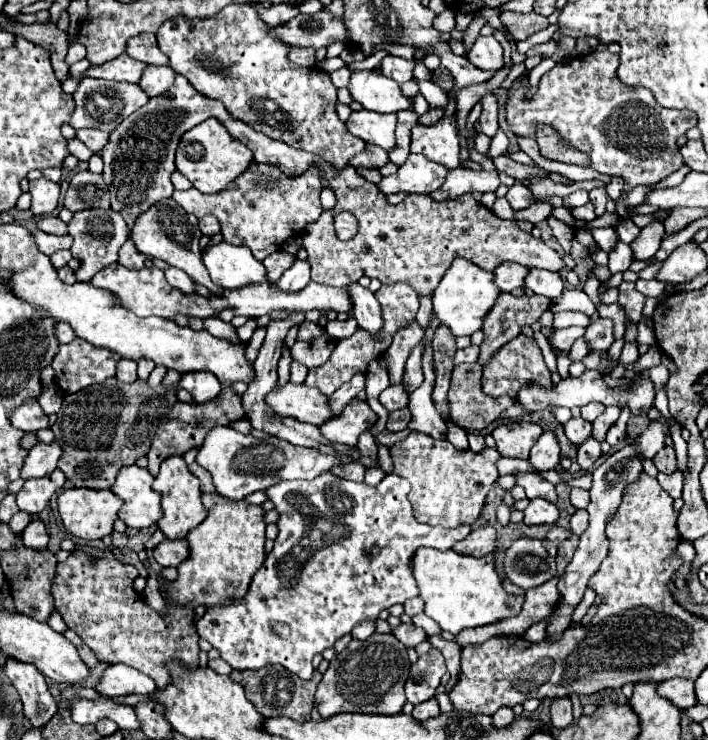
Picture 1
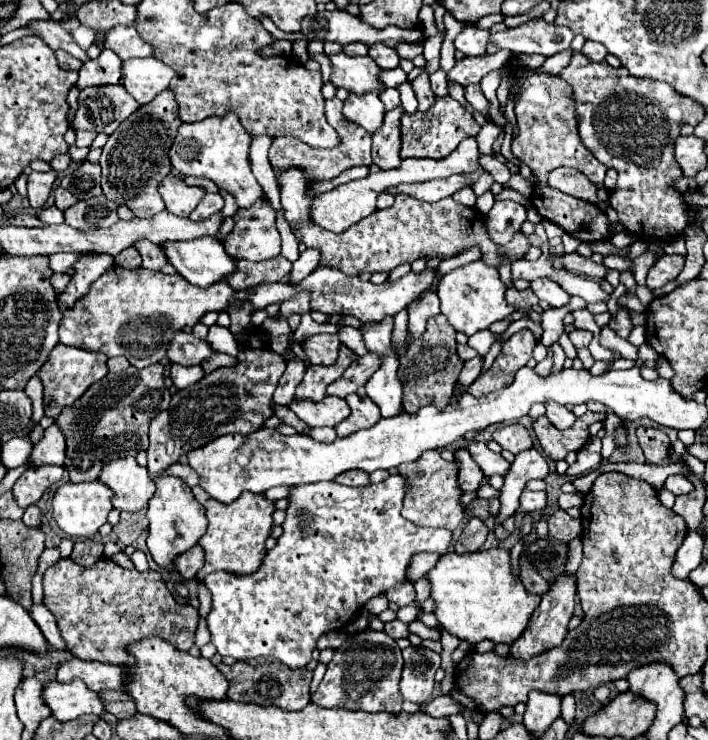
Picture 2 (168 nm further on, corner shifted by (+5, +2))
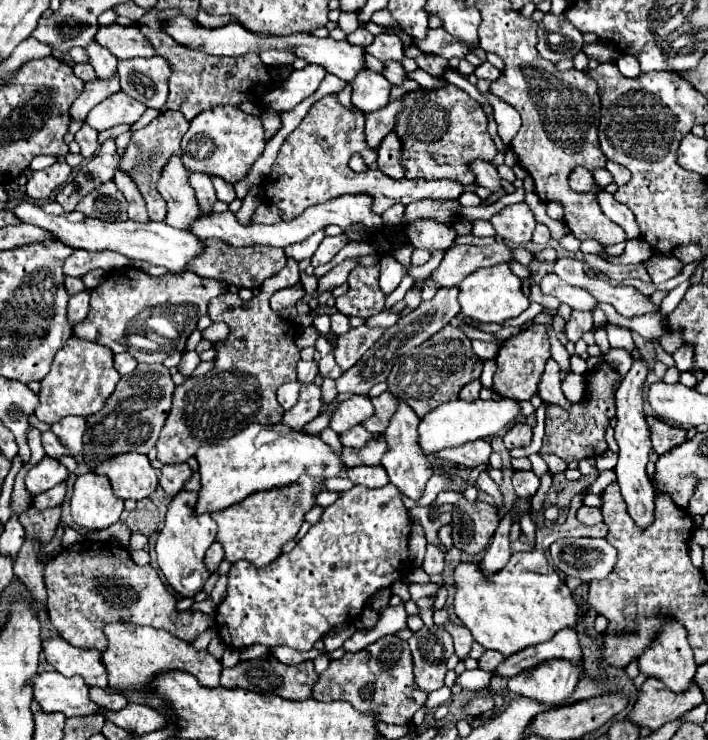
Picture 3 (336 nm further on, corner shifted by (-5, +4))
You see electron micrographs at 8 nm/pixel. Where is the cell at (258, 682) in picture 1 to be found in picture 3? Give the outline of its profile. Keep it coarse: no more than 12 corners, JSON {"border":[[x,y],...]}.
{"border":[[272,654],[222,668],[220,686],[312,698],[312,660],[290,666]]}

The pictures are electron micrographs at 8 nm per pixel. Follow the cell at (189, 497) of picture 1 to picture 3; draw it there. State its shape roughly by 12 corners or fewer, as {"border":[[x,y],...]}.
{"border":[[180,490],[156,540],[168,584],[194,598],[210,572],[210,514],[196,492]]}

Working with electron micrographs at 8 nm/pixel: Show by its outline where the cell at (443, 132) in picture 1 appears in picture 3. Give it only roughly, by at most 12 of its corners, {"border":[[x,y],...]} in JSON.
{"border":[[454,84],[404,94],[404,178],[468,186],[496,156],[484,108]]}

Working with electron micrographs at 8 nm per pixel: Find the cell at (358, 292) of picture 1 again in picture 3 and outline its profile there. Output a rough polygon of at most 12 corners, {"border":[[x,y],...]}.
{"border":[[400,402],[384,432],[390,482],[414,502],[434,474],[416,442],[420,420]]}

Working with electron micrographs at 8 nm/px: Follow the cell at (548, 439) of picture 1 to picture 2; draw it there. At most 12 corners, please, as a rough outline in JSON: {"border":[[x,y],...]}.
{"border":[[536,448],[518,454],[500,490],[496,524],[516,514],[528,480],[544,480],[548,462]]}

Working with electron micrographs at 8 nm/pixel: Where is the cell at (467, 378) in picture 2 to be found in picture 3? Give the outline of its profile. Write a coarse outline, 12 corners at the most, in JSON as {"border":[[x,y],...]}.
{"border":[[478,380],[466,384],[460,398],[474,402],[480,396]]}

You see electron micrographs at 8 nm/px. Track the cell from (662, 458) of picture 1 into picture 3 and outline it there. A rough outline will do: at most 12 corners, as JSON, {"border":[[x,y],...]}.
{"border":[[646,416],[658,456],[686,440],[684,428]]}

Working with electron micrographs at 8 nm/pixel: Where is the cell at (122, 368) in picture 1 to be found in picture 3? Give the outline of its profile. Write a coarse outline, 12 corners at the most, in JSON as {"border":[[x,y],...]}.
{"border":[[126,352],[114,356],[114,368],[130,374],[136,362]]}

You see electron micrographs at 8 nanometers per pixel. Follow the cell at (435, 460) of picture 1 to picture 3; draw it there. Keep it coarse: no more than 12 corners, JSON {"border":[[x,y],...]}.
{"border":[[540,454],[551,473],[563,472],[567,463],[554,454]]}

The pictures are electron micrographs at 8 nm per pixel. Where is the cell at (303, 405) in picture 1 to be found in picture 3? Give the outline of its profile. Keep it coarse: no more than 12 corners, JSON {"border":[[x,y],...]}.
{"border":[[368,396],[340,402],[330,428],[342,434],[368,420],[374,406]]}

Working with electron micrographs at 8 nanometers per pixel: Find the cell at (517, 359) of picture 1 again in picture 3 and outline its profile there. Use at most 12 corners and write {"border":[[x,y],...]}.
{"border":[[544,324],[502,342],[494,392],[530,400],[550,340]]}

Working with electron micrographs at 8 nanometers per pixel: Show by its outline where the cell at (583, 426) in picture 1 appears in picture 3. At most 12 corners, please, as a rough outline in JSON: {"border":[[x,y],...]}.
{"border":[[550,358],[538,394],[548,404],[570,408],[560,390],[560,366]]}

